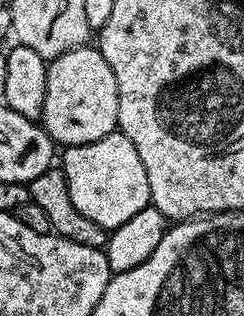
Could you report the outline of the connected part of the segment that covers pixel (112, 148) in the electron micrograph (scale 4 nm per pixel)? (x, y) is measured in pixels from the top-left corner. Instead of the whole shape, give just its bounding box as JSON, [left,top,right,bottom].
[59,132,151,232]

